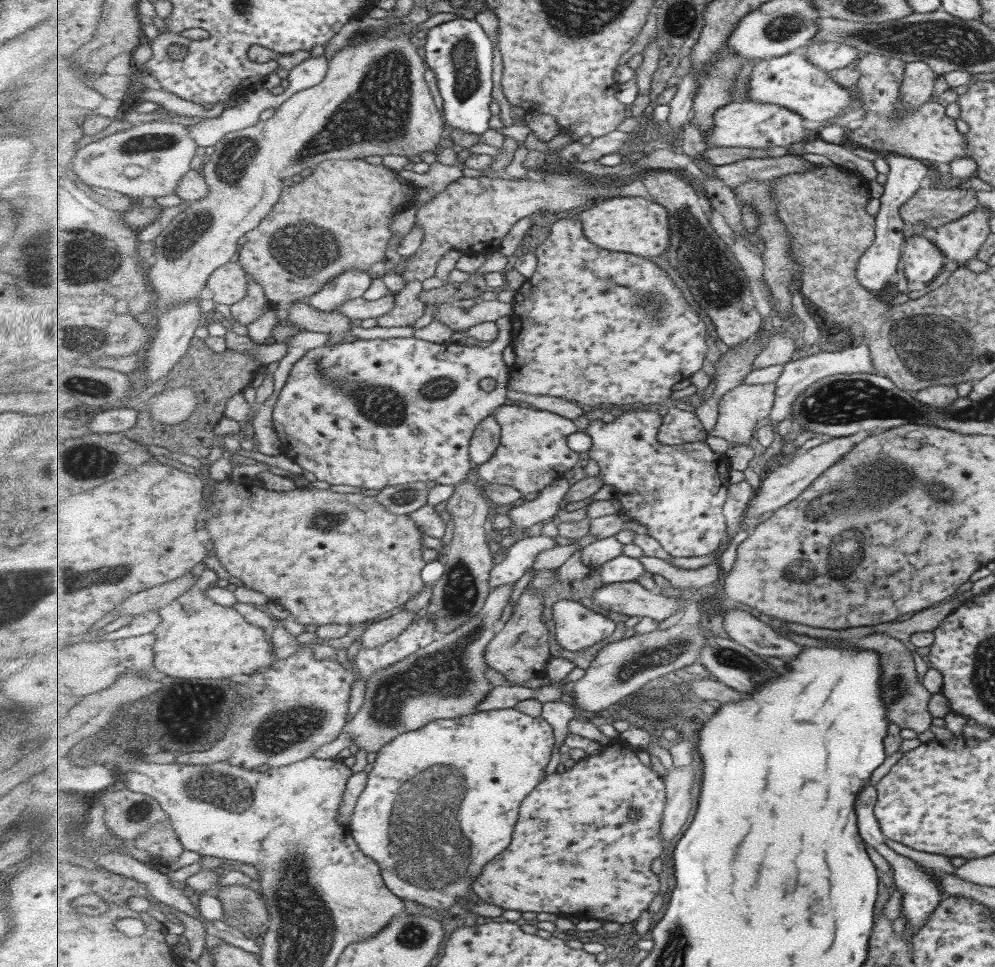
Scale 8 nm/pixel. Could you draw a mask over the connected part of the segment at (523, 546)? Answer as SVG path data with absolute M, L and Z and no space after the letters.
M550 535L526 537L511 546L507 557L492 572L490 578L492 591L522 580L526 573L534 568L538 556L556 546L559 546L558 540Z

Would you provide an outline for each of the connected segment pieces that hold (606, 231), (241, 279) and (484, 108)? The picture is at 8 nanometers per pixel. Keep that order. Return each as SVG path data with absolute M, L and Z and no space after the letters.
M642 197L611 198L607 201L597 202L589 210L579 216L583 218L587 237L598 246L612 250L614 253L622 252L638 256L660 256L671 246L671 210Z
M234 260L221 266L210 278L207 288L207 294L214 298L216 303L228 304L232 306L248 296L250 275L242 263Z
M454 19L432 27L426 34L428 65L437 76L450 128L482 135L492 128L494 103L494 42L482 24L470 19Z

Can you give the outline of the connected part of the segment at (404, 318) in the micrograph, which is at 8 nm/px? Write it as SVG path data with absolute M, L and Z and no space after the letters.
M421 280L408 282L406 288L396 294L397 307L378 319L379 326L413 326L427 313L428 304L420 300L420 292L424 290Z

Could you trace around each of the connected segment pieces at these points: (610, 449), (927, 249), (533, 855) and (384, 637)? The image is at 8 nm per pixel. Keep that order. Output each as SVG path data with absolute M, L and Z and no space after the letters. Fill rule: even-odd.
M629 411L624 412L622 415L616 418L612 422L604 422L603 419L595 419L590 421L590 426L587 432L592 436L593 446L589 451L589 456L592 460L597 460L599 466L602 467L603 479L608 486L614 486L617 488L616 498L621 502L620 514L631 515L636 521L640 521L641 524L647 525L649 528L649 534L657 539L662 545L665 551L674 557L699 557L714 555L720 548L720 544L725 544L729 538L729 520L728 512L726 509L727 502L730 495L730 472L732 472L732 464L730 463L730 456L727 453L720 454L716 452L710 444L706 441L691 442L684 445L666 445L659 439L660 431L664 426L665 417L653 411Z
M914 235L904 240L901 260L904 260L907 280L929 284L943 272L946 258L942 251L925 236Z
M624 740L610 744L601 749L597 755L590 755L583 758L577 764L570 764L568 770L563 774L555 772L547 776L542 784L536 787L530 796L523 802L519 818L519 824L515 833L514 844L512 848L508 848L502 855L491 860L484 869L483 875L478 877L474 883L476 894L483 900L487 900L490 904L496 904L508 910L517 910L522 912L550 912L550 914L559 916L577 916L579 919L594 920L594 918L605 921L618 922L620 924L630 924L638 920L656 900L656 896L662 890L662 882L660 882L659 874L652 870L652 864L656 858L660 858L664 854L665 838L664 819L666 818L668 804L668 780L664 781L660 774L653 770L652 767L646 766L636 751L630 747ZM632 808L641 810L642 818L638 820L630 819Z
M398 611L370 625L362 635L362 648L384 646L387 642L400 636L418 618L416 612Z

